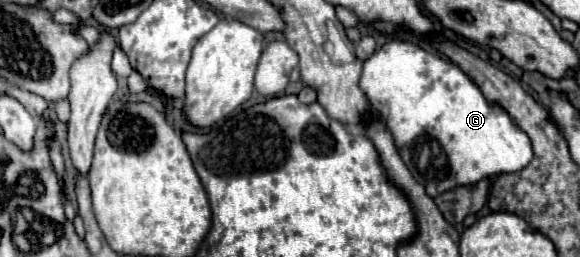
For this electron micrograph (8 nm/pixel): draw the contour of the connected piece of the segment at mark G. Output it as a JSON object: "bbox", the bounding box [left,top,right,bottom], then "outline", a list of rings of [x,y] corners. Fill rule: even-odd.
{"bbox":[360,39,532,197],"outline":[[[390,39],[364,61],[360,89],[368,95],[372,107],[382,115],[394,135],[402,161],[412,177],[424,185],[430,197],[450,191],[458,185],[474,185],[484,177],[514,173],[524,169],[532,159],[532,145],[528,135],[510,119],[504,107],[490,103],[480,87],[452,61],[424,49],[418,43],[404,39]]]}

